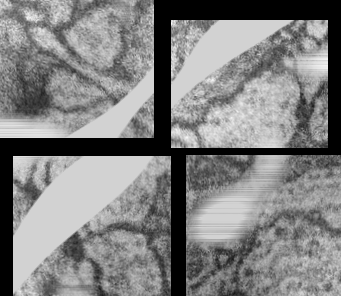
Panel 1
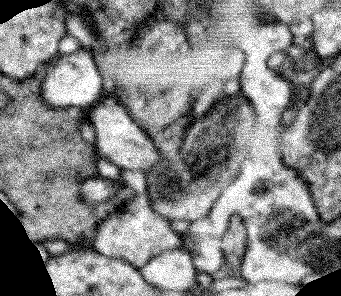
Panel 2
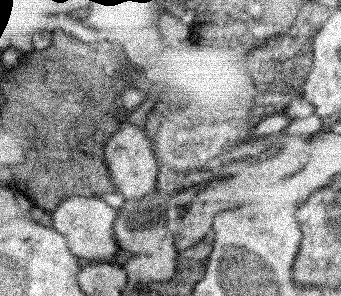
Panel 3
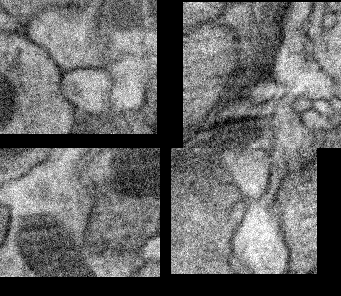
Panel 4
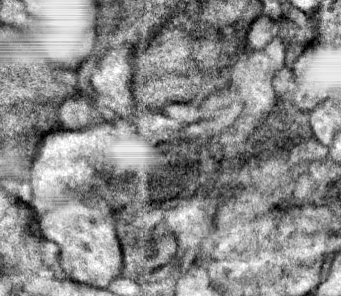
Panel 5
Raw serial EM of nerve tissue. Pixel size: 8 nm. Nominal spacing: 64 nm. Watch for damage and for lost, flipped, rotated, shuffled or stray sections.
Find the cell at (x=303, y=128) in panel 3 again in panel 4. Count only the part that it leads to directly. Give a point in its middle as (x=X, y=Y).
(x=261, y=111)

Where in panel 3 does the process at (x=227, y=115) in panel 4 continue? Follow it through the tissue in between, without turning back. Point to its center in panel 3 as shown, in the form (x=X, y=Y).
(x=273, y=124)

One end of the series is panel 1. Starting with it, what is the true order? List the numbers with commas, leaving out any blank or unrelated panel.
1, 5, 2, 4, 3

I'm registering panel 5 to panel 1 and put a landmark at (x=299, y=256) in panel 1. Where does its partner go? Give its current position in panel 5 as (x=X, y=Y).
(x=258, y=241)

